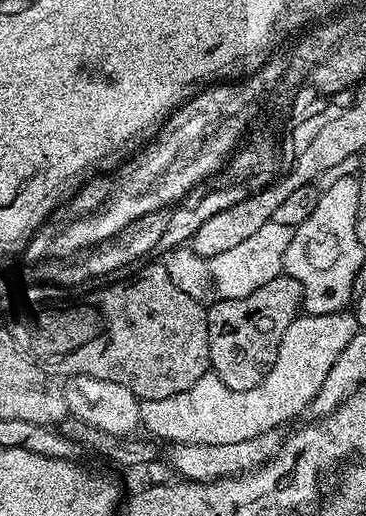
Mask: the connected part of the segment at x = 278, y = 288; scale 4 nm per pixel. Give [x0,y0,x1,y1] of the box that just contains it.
[207,275,303,393]

